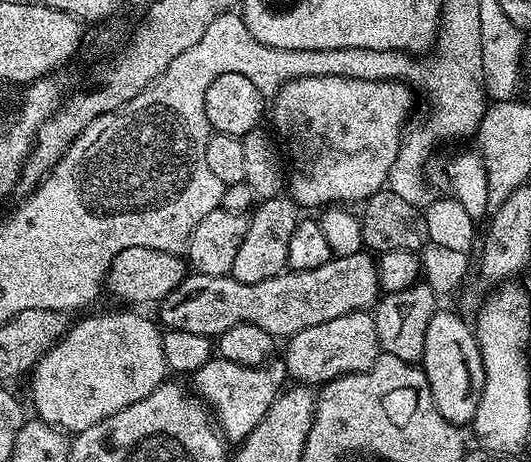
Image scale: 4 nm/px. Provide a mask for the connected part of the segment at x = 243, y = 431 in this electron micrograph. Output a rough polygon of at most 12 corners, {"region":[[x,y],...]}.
{"region":[[214,357],[192,390],[240,445],[286,382],[277,357],[248,367]]}

